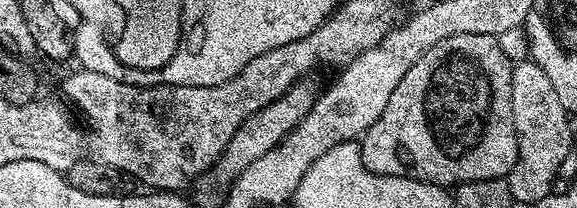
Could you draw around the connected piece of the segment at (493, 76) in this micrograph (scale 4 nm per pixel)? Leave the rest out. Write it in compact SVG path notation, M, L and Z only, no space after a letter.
M457 34L456 36L448 36L444 40L440 40L440 44L428 48L428 52L424 52L420 56L420 60L416 60L416 64L407 66L404 80L400 80L400 84L396 84L396 92L392 92L392 96L388 96L388 104L384 108L384 112L380 112L380 120L376 120L376 124L372 124L362 134L360 145L364 164L374 174L387 174L397 178L431 182L433 186L443 188L453 188L459 182L506 178L516 164L518 145L516 144L516 132L512 120L512 63L504 56L504 52L500 52L497 37L493 34Z

